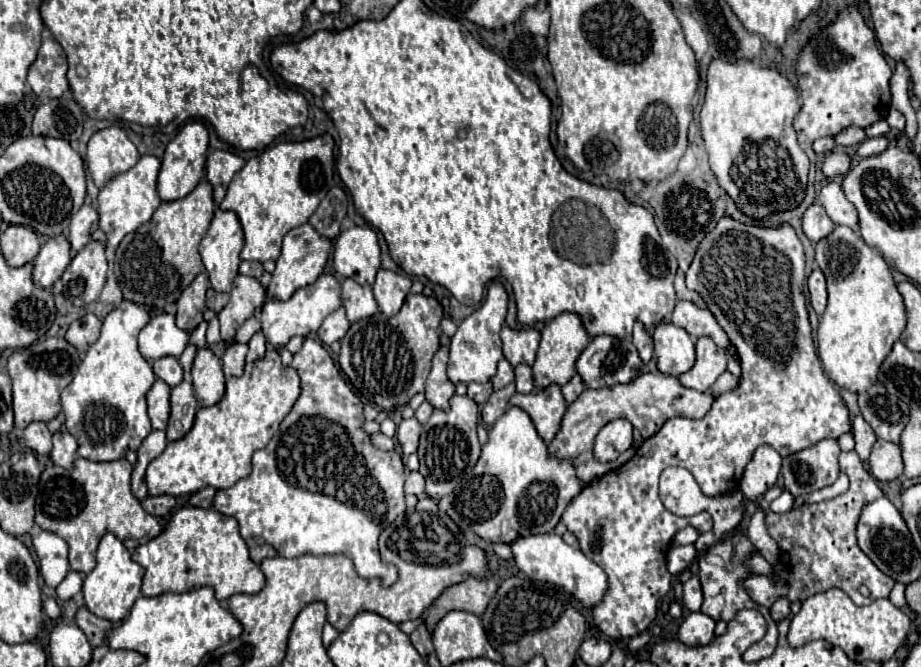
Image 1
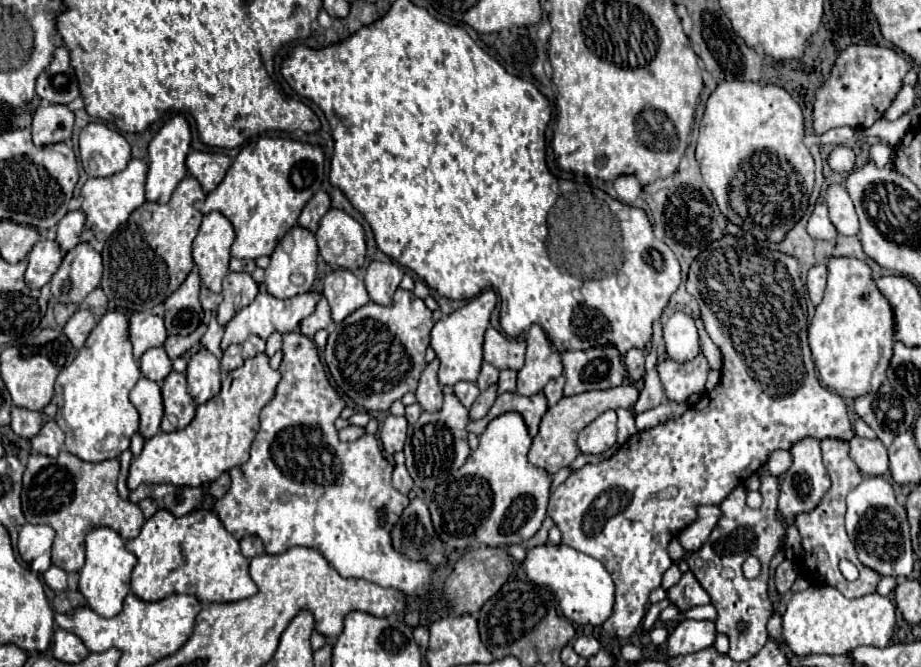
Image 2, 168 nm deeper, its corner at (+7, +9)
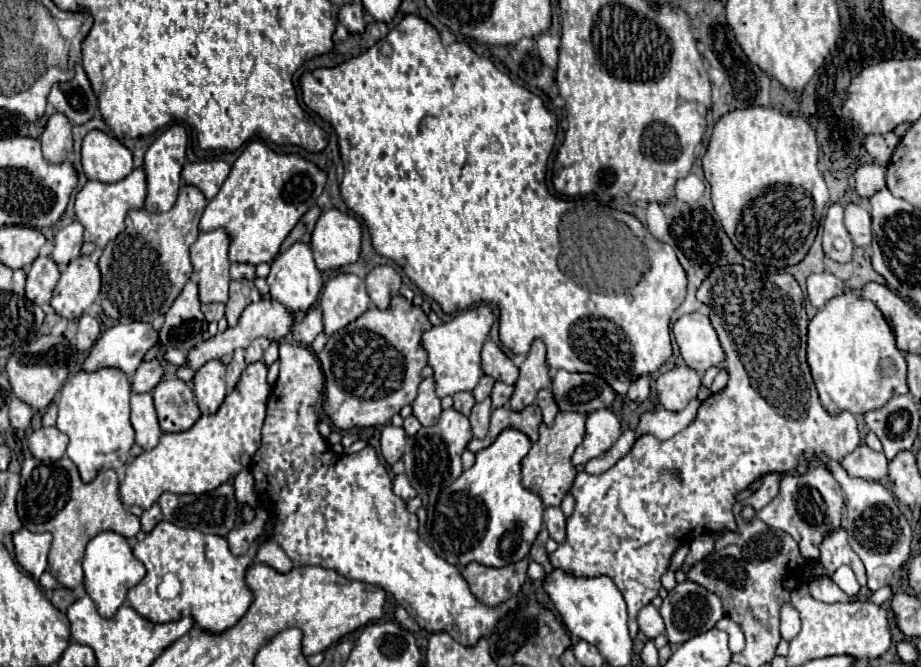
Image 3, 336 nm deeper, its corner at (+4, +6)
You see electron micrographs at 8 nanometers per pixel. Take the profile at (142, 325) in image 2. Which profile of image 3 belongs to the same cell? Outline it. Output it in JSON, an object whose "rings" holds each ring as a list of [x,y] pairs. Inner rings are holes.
{"rings":[[[146,322],[116,324],[96,340],[82,370],[94,372],[100,368],[120,368],[128,376],[134,376],[144,354],[156,342],[158,332]]]}

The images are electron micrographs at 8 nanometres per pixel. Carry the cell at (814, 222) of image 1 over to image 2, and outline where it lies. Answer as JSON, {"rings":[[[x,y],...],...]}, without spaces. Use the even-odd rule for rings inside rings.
{"rings":[[[823,203],[815,205],[815,209],[807,221],[807,233],[813,239],[827,239],[827,241],[837,237],[837,229],[829,221],[829,213],[827,213],[827,207]]]}

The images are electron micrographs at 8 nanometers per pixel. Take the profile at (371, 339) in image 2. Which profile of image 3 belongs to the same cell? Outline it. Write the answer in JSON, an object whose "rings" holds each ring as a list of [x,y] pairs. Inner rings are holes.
{"rings":[[[394,296],[390,306],[386,310],[370,308],[366,310],[358,320],[344,326],[342,330],[334,332],[322,350],[322,356],[318,354],[318,360],[322,358],[322,372],[324,372],[324,388],[326,388],[326,402],[324,402],[324,414],[328,422],[342,432],[348,430],[362,430],[372,426],[384,426],[390,422],[394,414],[400,412],[402,406],[412,404],[418,392],[418,384],[422,382],[422,368],[428,364],[426,352],[418,346],[422,334],[430,330],[432,324],[428,316],[422,312],[422,308],[416,308],[412,302],[408,302],[402,296]]]}

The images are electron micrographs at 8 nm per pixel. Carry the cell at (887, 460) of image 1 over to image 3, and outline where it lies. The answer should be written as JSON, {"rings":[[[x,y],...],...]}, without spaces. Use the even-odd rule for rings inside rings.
{"rings":[[[860,444],[852,454],[842,460],[842,468],[854,478],[880,482],[888,476],[888,460],[882,452],[870,450],[866,444]]]}

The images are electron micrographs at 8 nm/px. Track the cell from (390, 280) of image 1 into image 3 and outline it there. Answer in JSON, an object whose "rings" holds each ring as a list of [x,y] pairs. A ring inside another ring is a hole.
{"rings":[[[376,266],[366,276],[366,290],[370,294],[370,300],[380,310],[388,308],[392,296],[398,294],[400,286],[400,274],[392,266]]]}

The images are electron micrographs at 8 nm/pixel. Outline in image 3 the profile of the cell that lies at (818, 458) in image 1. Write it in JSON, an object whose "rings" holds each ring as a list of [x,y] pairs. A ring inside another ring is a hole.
{"rings":[[[818,466],[802,476],[780,474],[778,496],[758,513],[751,506],[744,506],[741,514],[744,522],[750,522],[752,518],[760,518],[768,526],[788,532],[798,542],[804,558],[818,560],[822,540],[830,536],[830,532],[836,532],[842,526],[842,512],[844,512],[844,494],[840,484],[826,468]]]}

